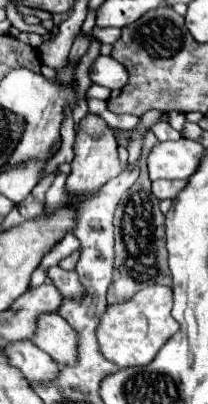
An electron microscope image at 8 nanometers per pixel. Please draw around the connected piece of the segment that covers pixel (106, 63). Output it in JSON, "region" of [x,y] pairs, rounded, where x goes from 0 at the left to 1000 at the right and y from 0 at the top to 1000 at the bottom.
{"region":[[[481,139],[442,158],[433,193],[452,208],[510,213],[529,223],[577,223],[615,203],[615,173],[538,139]]]}

